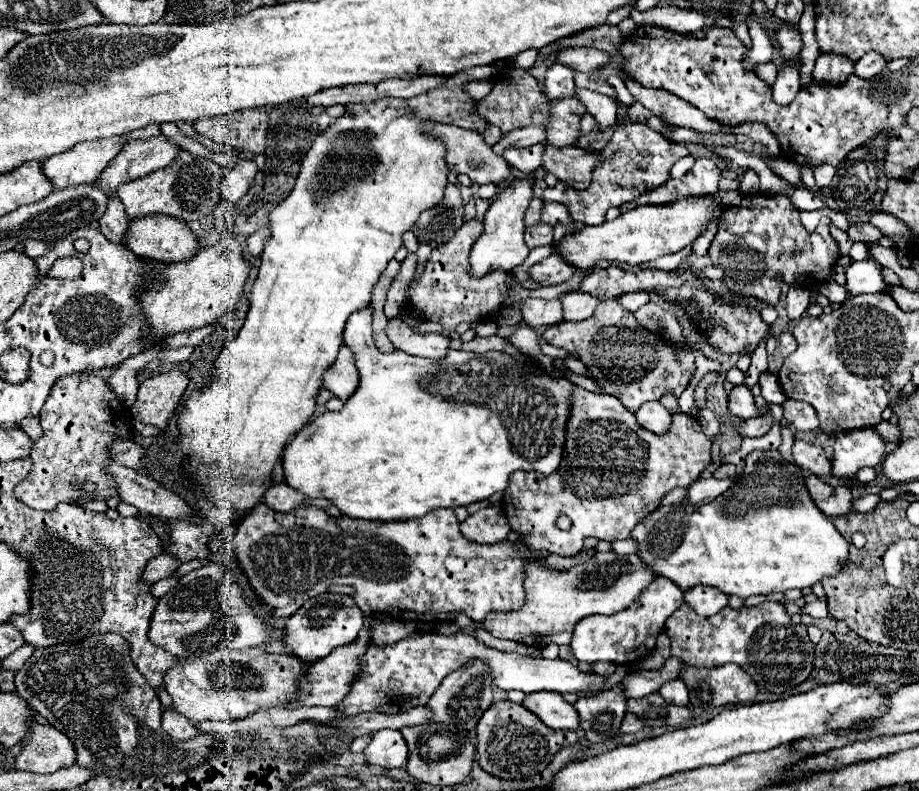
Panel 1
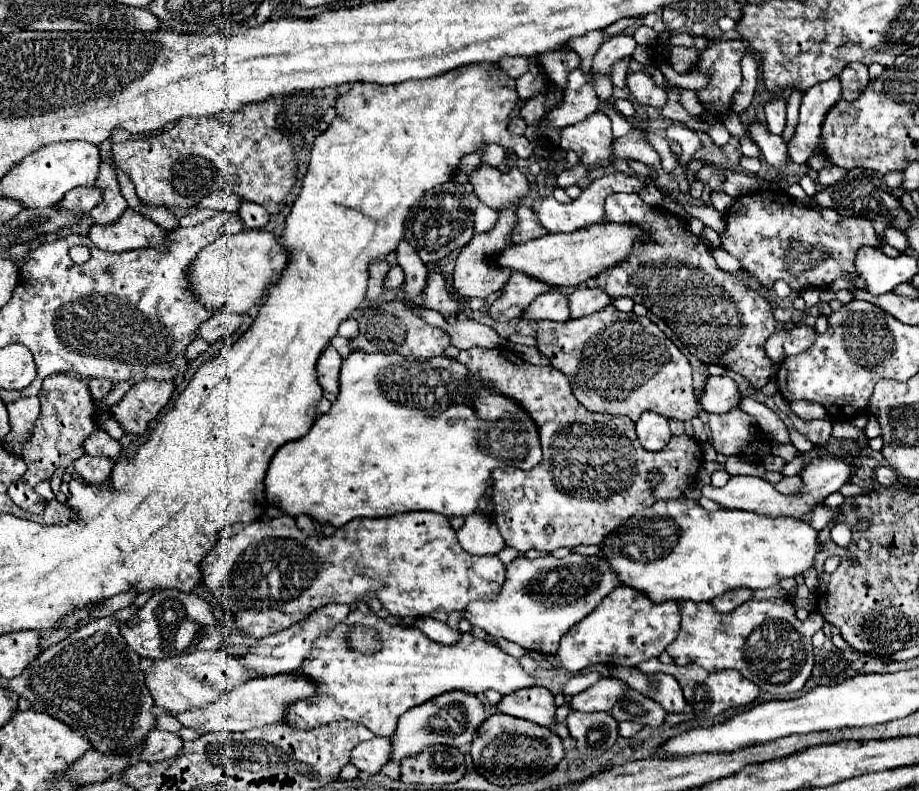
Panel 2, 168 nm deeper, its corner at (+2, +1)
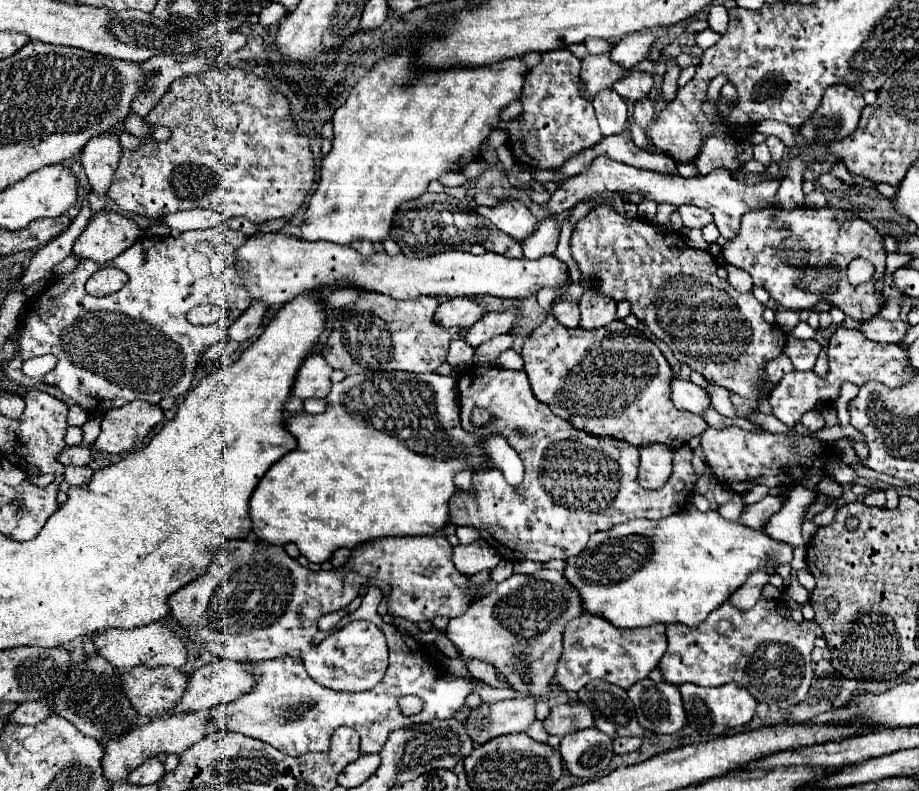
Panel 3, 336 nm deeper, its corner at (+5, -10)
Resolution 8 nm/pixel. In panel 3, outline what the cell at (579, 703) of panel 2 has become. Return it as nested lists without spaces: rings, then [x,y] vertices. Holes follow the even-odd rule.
[[[577,702],[573,706],[569,704],[553,706],[549,718],[545,720],[545,730],[559,738],[591,726],[595,726],[595,716],[589,706],[583,706],[583,702]]]

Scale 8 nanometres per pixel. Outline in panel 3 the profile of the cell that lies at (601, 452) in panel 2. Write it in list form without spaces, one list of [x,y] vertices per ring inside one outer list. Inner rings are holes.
[[[467,366],[467,374],[463,374],[457,380],[459,386],[459,404],[461,404],[461,426],[471,432],[471,412],[475,408],[485,408],[493,414],[493,422],[483,426],[487,432],[479,432],[477,436],[489,434],[491,430],[503,432],[503,436],[519,450],[519,456],[523,456],[525,462],[525,480],[523,486],[509,486],[505,478],[499,474],[499,470],[487,470],[473,474],[473,486],[475,494],[459,492],[455,500],[451,500],[451,514],[453,524],[457,526],[473,526],[481,532],[481,538],[499,550],[499,556],[505,560],[515,562],[515,558],[525,560],[537,560],[537,562],[549,562],[555,558],[569,560],[585,550],[585,544],[591,534],[599,530],[611,530],[613,526],[633,520],[633,518],[651,518],[659,520],[663,516],[671,516],[685,508],[685,504],[693,496],[693,488],[697,482],[697,474],[691,464],[691,448],[685,444],[675,450],[673,456],[673,472],[657,490],[645,490],[639,486],[637,480],[637,466],[639,466],[639,454],[637,448],[615,440],[611,436],[595,436],[581,432],[573,428],[569,422],[563,422],[563,418],[555,416],[551,408],[535,398],[531,392],[531,386],[527,382],[527,374],[523,370],[505,370],[499,366]]]

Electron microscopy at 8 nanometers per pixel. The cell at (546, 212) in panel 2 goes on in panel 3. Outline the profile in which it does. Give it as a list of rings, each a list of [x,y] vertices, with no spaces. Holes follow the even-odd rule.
[[[555,216],[541,218],[537,228],[523,240],[523,256],[525,258],[539,258],[543,254],[555,252],[561,234],[561,222]]]

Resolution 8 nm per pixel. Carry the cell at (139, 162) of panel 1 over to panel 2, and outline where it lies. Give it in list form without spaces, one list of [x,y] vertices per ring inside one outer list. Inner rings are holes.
[[[78,187],[66,193],[66,197],[58,203],[60,209],[74,211],[78,215],[90,213],[100,203],[100,191],[96,187]]]

